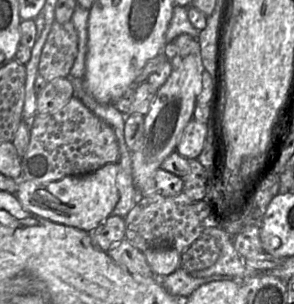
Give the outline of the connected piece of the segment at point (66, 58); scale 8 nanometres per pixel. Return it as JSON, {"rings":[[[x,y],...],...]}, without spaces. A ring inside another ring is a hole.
{"rings":[[[70,20],[65,23],[54,21],[41,53],[38,74],[40,74],[47,82],[58,77],[67,78],[77,54],[78,33],[72,21]]]}

